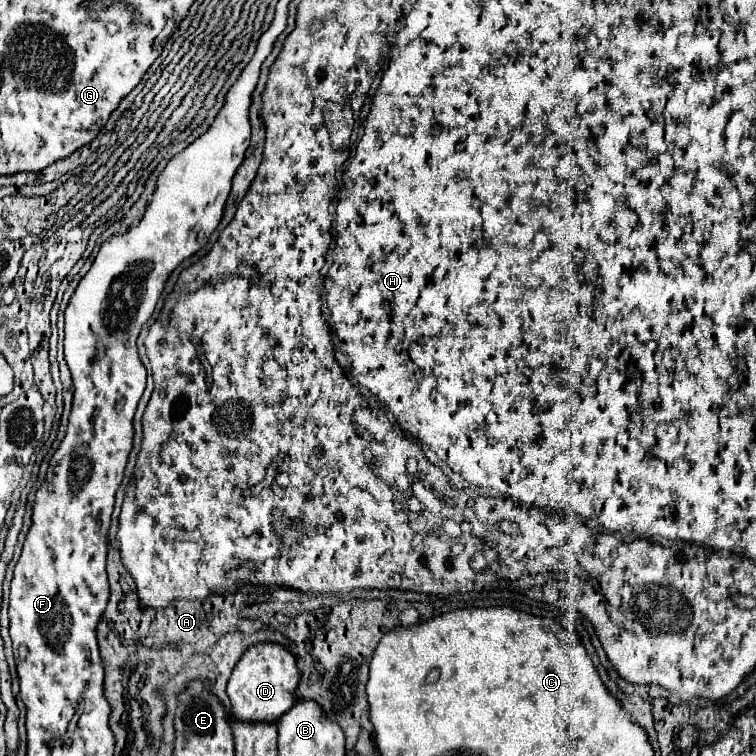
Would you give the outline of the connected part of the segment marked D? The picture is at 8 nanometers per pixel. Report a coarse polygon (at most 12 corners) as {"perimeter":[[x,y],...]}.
{"perimeter":[[253,644],[227,684],[231,716],[277,722],[301,672],[281,644]]}

